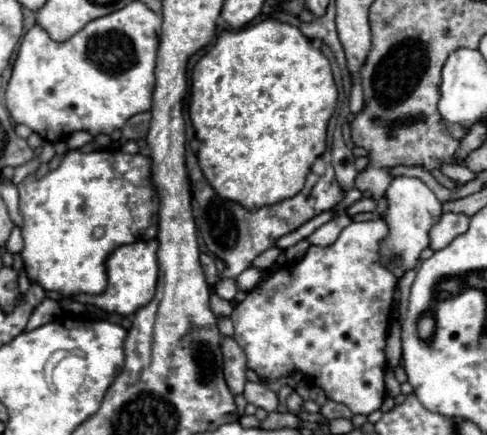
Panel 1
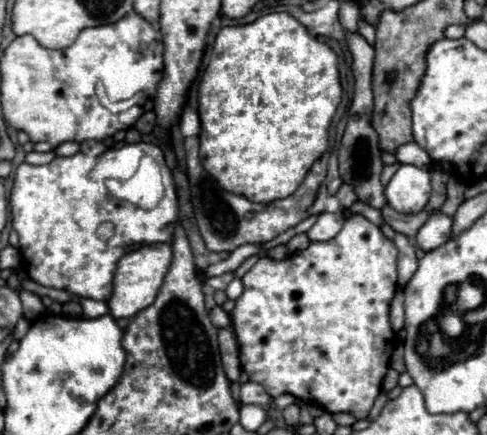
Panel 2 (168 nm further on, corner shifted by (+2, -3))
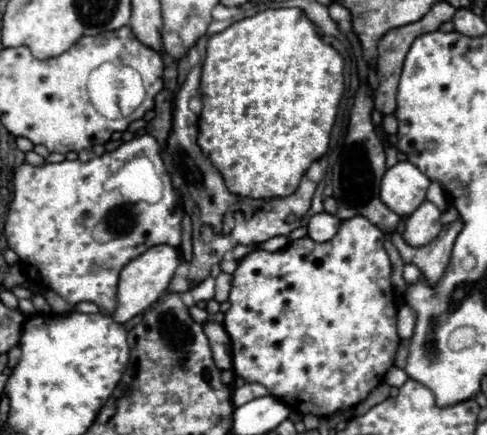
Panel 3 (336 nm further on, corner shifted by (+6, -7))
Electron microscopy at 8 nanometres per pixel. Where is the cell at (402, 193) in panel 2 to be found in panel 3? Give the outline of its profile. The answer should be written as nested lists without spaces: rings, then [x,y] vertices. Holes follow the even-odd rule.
[[[397,162],[381,180],[381,200],[399,216],[409,216],[423,202],[431,180],[411,162]]]

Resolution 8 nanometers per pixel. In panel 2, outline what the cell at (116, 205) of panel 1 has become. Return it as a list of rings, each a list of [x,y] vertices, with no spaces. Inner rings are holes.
[[[149,142],[111,148],[101,156],[77,152],[69,158],[57,156],[43,166],[33,166],[27,162],[17,166],[9,206],[13,214],[13,230],[19,234],[19,250],[27,274],[35,282],[41,286],[67,290],[79,298],[107,302],[113,292],[113,272],[123,254],[143,244],[173,242],[175,224],[179,220],[179,204],[173,182],[169,182],[161,204],[153,210],[141,210],[131,202],[117,200],[105,188],[107,178],[133,176],[141,156],[145,154],[153,156],[163,164],[165,172],[169,172],[161,148]],[[105,222],[113,224],[113,234],[109,238],[99,236],[99,228]]]

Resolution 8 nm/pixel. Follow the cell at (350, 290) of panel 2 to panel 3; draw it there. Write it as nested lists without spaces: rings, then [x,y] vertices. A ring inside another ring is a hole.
[[[353,216],[353,220],[343,220],[337,236],[329,242],[317,244],[309,236],[289,242],[283,250],[279,252],[265,252],[265,250],[253,250],[249,252],[233,272],[233,288],[229,294],[231,308],[225,314],[225,330],[231,336],[233,344],[233,372],[235,376],[243,378],[245,382],[257,382],[263,384],[271,396],[283,400],[289,408],[301,412],[301,414],[313,414],[317,418],[329,418],[337,412],[349,410],[363,402],[369,392],[383,382],[383,376],[387,370],[393,366],[393,358],[399,346],[399,336],[397,336],[397,308],[395,308],[395,296],[393,296],[393,286],[391,286],[391,262],[389,256],[383,248],[385,242],[385,232],[379,228],[373,228],[365,216]]]

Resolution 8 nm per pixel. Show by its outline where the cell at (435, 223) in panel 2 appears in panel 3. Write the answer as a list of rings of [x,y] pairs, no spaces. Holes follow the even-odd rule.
[[[423,202],[411,216],[407,216],[403,238],[409,246],[425,246],[437,238],[443,224],[439,220],[441,212],[435,204]]]

